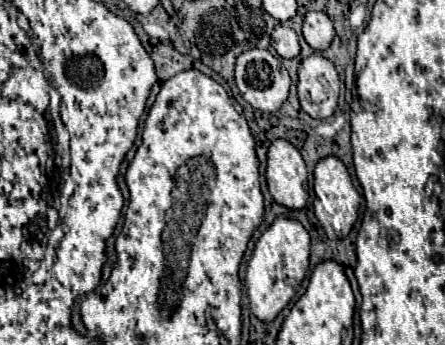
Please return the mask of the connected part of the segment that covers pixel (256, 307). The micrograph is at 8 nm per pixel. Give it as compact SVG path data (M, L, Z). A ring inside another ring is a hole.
M276 216L274 222L256 240L252 258L248 262L246 280L244 280L248 288L250 310L256 318L270 322L292 300L292 296L296 294L296 288L306 276L306 270L310 264L308 258L310 258L310 236L306 228L294 218Z

